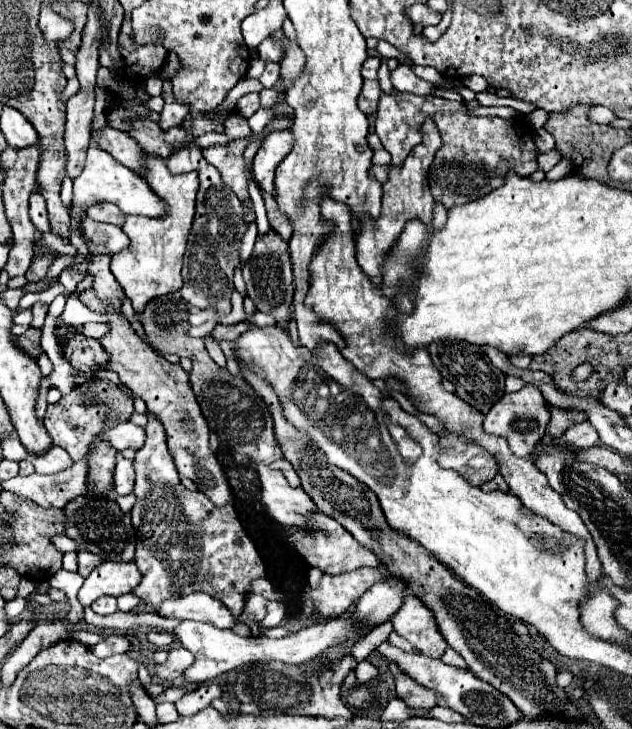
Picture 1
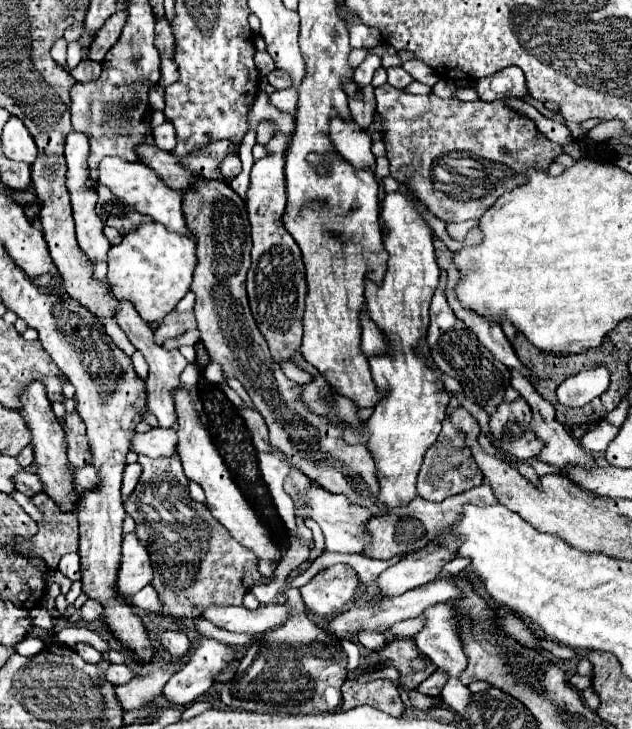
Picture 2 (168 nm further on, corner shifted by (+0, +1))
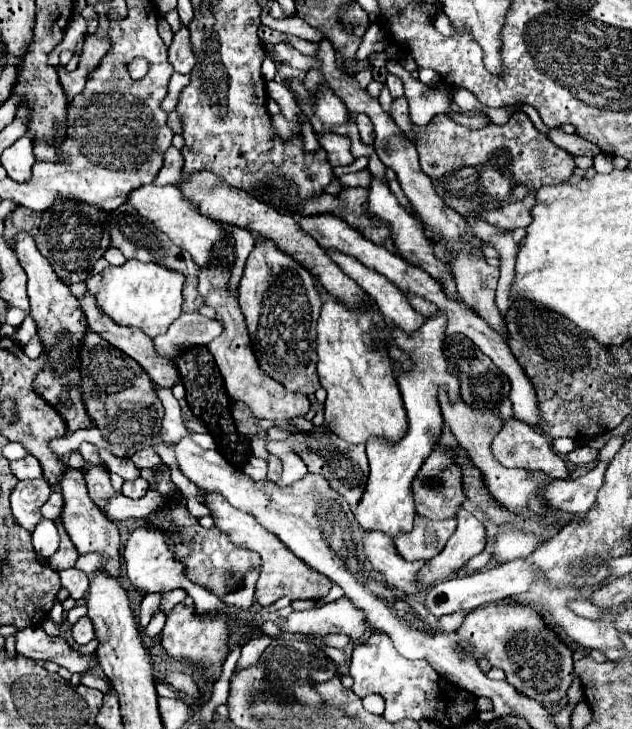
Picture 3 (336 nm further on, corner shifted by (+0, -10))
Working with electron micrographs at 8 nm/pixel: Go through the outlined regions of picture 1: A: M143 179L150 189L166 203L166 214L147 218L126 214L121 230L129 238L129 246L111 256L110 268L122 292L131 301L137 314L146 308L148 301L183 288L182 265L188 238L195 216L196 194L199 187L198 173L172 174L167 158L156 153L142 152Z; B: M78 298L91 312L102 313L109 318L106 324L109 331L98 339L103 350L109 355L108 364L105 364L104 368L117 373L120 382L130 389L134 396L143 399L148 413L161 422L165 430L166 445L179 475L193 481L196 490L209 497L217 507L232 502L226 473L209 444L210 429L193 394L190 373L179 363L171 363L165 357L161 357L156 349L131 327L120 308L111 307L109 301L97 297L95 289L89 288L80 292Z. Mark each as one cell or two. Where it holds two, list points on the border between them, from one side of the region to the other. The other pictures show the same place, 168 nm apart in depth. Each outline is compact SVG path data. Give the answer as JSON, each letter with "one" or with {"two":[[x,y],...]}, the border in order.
{"A":"one","B":"one"}

